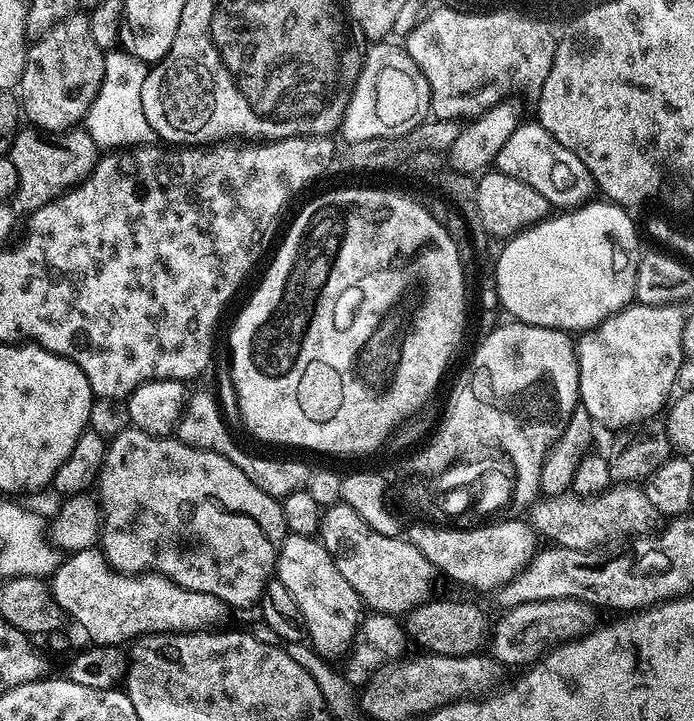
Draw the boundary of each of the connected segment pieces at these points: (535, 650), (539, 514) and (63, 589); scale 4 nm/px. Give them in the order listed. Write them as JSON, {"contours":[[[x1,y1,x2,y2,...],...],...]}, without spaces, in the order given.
{"contours":[[[568,597,560,600,526,602,501,611,500,621,497,624,495,621,490,632,490,655,502,666,504,664,531,666,557,644,567,644,569,640,577,640,578,637,591,632,598,624,596,612,597,609,587,601,571,600]],[[634,484,615,485,601,496,581,498,565,494,540,498,532,505,530,515,530,523,541,537,549,536,553,545,579,552,599,549,607,545,604,544,607,540,616,540,619,536,651,533,658,521,658,513,650,506,650,498,646,498,643,487]],[[99,547,87,548,81,552,71,553,67,558,61,559,59,568,52,573,50,577,50,587,52,589,52,597,58,602,62,611,66,614,70,614,77,620,78,623,84,627,84,632,89,636,89,641,95,642,97,644,115,644,117,646,123,645,125,642,123,640,128,640,127,642,133,641,135,638,141,636,151,636,153,634,167,634,170,632,198,632,201,630,212,630,224,620,224,615,230,612,228,605,223,604,217,596,214,594,202,594,198,590,186,590,182,586,178,586,174,583,169,576,162,576,159,572,155,570,145,571,143,574,129,574,127,572,119,571,109,564,108,560,105,558,103,551]]]}

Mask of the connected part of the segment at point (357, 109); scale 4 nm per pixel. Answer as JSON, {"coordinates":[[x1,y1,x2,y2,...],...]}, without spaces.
{"coordinates":[[376,42,369,48,372,49,363,53,364,65,360,67,358,82,338,129,339,135,344,135,352,144,363,140,403,138,429,119,432,107,430,86,407,50,395,48,392,42]]}

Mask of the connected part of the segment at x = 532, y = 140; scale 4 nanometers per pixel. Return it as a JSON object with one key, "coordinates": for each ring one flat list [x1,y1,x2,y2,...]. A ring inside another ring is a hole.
{"coordinates":[[538,122,517,124,514,134,510,134,502,150,498,150,494,168,526,182,526,186,534,186,534,190,538,190,538,194,542,194,542,198,546,198,556,210,579,208,589,203,593,199,592,192,597,191,594,178,590,170,586,170,582,158,566,150,566,146,562,146,562,142,558,142,558,138,550,135]]}

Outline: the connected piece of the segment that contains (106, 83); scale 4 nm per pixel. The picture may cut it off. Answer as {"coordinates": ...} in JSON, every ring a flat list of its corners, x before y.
{"coordinates":[[108,50,104,54,104,77,102,86,90,106,90,110,84,115,82,124,88,133,88,137,100,150,127,150,137,146,152,146,157,143,156,132,146,122,146,116,142,114,142,82,146,78,149,65,143,60,134,58,129,52,123,50]]}

